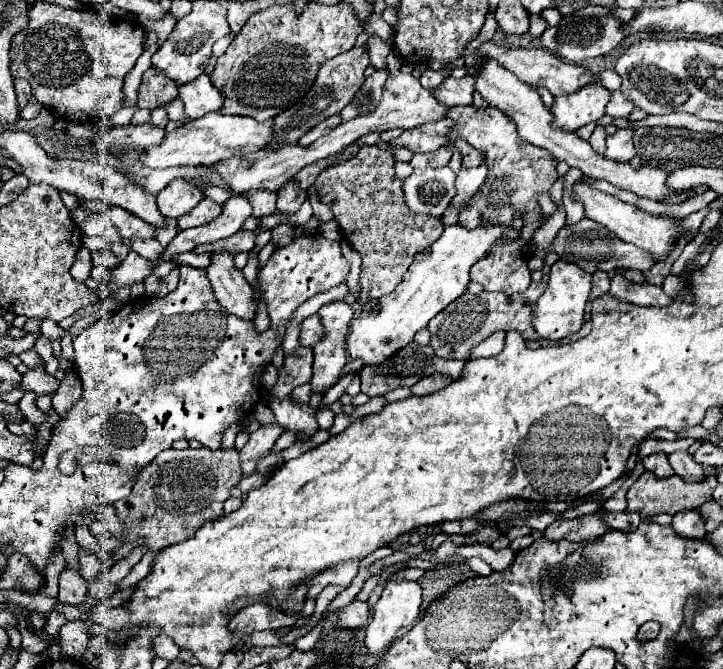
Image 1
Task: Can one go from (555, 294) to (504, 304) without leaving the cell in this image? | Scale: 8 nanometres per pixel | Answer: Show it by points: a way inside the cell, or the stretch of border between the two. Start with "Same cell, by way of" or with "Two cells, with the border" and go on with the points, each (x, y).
Two cells, with the border (541, 338), (532, 325), (532, 317), (534, 316), (534, 305), (536, 305), (538, 297), (541, 297), (542, 293), (546, 291), (547, 283)

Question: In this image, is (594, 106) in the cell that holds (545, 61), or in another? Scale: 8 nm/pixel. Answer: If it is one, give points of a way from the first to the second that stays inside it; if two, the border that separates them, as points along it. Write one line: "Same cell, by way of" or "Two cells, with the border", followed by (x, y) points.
Two cells, with the border (555, 98), (571, 95), (574, 91), (577, 91), (577, 88), (599, 82)

